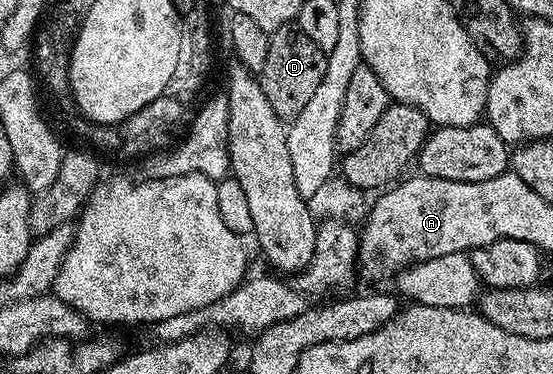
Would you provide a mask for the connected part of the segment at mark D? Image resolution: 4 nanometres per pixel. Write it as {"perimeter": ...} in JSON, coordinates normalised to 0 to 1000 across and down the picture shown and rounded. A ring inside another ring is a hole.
{"perimeter":[[[535,72],[492,80],[483,136],[483,168],[476,168],[476,190],[468,201],[476,254],[483,254],[483,275],[512,318],[528,318],[555,286],[562,254],[570,254],[570,233],[584,222],[590,144],[555,94],[548,94]]]}

